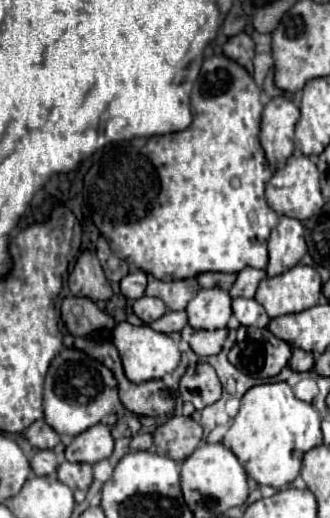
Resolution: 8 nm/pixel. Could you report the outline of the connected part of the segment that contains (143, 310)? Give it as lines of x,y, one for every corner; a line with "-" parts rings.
140,297
134,301
132,305
132,311
138,319
142,319
146,325
150,325
152,321
156,321
158,317
162,317
166,313
166,305
158,299
158,297

